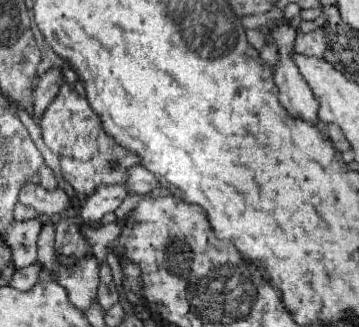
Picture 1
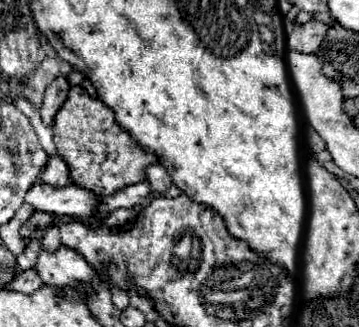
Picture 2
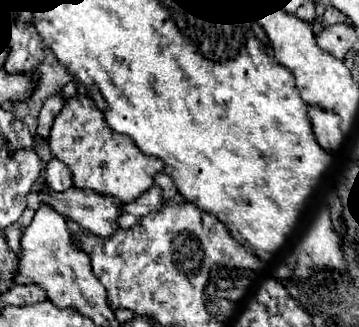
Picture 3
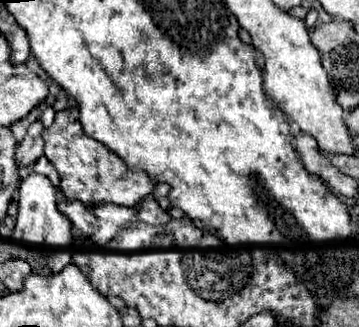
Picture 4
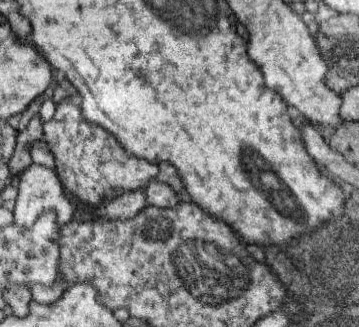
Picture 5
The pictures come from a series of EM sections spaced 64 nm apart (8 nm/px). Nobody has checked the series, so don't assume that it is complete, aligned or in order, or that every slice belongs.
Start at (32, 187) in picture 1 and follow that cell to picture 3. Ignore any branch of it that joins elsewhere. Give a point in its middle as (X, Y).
(98, 213)

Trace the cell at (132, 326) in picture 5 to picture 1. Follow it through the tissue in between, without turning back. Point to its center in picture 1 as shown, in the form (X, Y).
(114, 318)

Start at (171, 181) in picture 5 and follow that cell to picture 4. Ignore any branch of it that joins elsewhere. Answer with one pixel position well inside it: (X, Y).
(161, 194)

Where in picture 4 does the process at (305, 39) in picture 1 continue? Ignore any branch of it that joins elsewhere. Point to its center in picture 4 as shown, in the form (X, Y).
(330, 36)

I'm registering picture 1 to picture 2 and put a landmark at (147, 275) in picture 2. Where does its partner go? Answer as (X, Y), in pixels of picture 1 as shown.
(134, 275)

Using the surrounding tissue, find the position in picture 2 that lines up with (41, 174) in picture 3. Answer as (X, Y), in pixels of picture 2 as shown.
(39, 169)

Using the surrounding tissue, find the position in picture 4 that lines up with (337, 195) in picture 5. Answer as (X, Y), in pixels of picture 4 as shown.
(336, 212)

